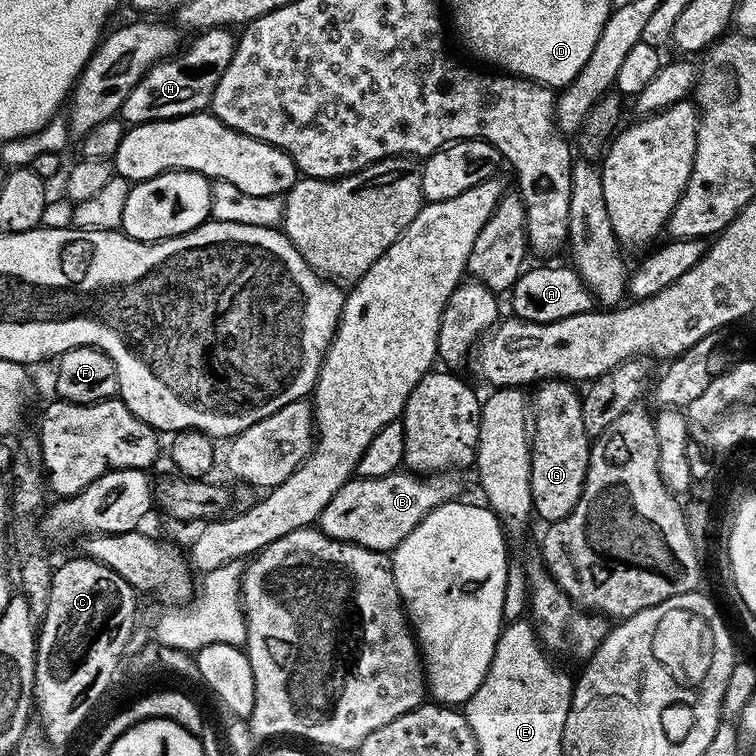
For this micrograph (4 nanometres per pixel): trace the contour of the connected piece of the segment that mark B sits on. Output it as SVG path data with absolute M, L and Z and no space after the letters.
M407 470L391 472L382 478L361 480L353 478L326 502L318 527L330 538L357 544L375 552L391 553L434 510L443 504L453 503L460 492L459 475L451 471L416 475Z

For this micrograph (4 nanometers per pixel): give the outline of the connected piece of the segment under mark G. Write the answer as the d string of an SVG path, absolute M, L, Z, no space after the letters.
M559 378L542 380L535 385L530 396L530 443L532 457L530 458L530 494L532 495L532 511L544 519L545 525L558 522L574 510L578 498L582 494L582 486L588 469L588 454L590 451L590 437L586 434L586 426L582 426L581 393L575 392L569 381Z

